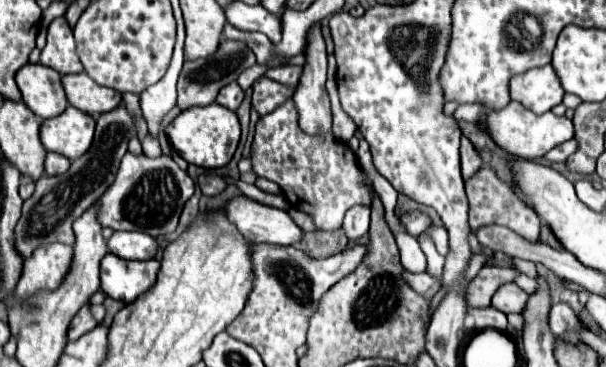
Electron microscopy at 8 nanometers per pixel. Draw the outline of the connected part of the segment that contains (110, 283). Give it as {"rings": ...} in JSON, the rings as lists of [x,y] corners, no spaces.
{"rings":[[[106,254],[100,270],[100,288],[114,300],[124,304],[134,302],[140,294],[148,292],[158,278],[160,262],[122,260],[114,254]]]}

